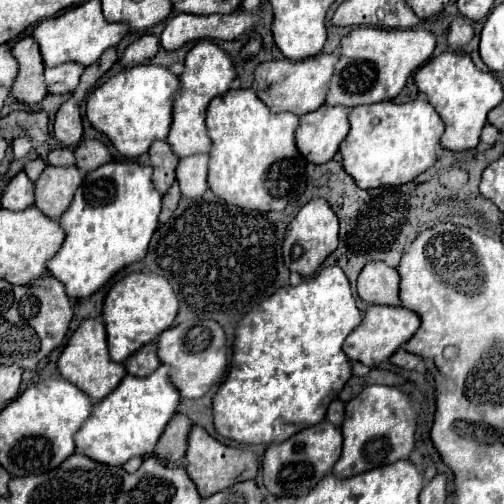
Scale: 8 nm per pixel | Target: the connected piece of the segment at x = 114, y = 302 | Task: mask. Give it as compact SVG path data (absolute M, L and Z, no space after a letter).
M132 272L122 280L114 282L102 306L110 358L116 362L124 362L128 356L132 356L132 352L136 352L144 344L154 342L166 328L170 328L176 314L178 300L164 276Z

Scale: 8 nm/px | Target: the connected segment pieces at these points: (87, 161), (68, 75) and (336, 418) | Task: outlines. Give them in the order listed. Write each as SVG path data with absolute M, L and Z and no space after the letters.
M82 140L76 148L76 166L82 172L92 172L92 168L98 168L100 164L110 162L110 152L100 140Z
M66 62L66 64L54 66L54 68L46 68L44 78L48 84L48 92L50 94L74 92L80 82L82 72L84 72L84 66L76 64L76 62Z
M332 400L330 406L328 406L328 412L326 412L326 420L330 424L334 424L334 426L340 426L342 418L344 418L344 402Z

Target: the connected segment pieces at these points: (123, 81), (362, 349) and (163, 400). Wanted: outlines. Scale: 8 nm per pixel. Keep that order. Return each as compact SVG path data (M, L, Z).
M134 66L112 76L94 88L86 100L86 118L108 136L114 148L126 158L138 158L148 152L154 140L166 140L172 124L172 100L178 90L178 76L164 66Z
M370 306L364 312L364 320L360 326L344 340L342 350L352 362L362 362L366 366L376 366L388 360L404 342L408 342L420 326L420 318L416 312L406 310L402 306Z
M162 364L156 372L144 378L124 376L124 380L104 400L100 400L88 420L76 432L76 452L108 466L122 466L132 456L148 456L154 452L156 440L164 432L180 402L178 390L168 378L168 366Z

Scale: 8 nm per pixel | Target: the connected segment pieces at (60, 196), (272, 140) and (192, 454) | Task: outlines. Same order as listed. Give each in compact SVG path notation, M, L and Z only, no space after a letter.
M46 166L34 182L34 204L48 218L58 220L80 186L82 172L76 166Z
M252 88L248 90L228 90L222 96L216 96L208 104L206 128L212 138L210 150L210 168L208 168L208 186L210 190L228 200L228 204L236 204L240 208L252 210L284 210L290 200L296 200L306 188L306 160L300 156L294 144L294 130L298 126L298 116L292 112L270 112L266 104L256 96Z
M192 426L190 434L188 434L188 448L186 448L186 472L192 478L192 482L196 484L200 496L208 498L216 492L230 488L236 482L252 480L258 472L258 462L256 462L254 452L220 444L204 428Z

